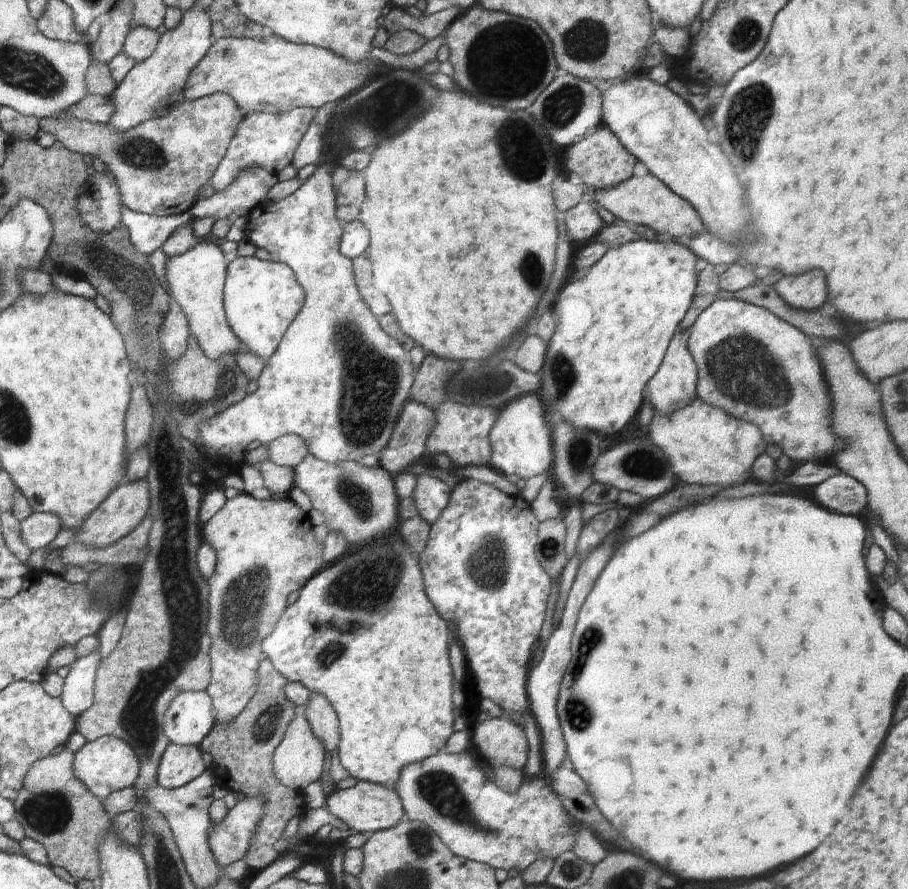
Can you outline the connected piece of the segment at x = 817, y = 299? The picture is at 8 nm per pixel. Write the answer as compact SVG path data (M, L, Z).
M818 270L784 275L775 283L774 288L790 306L805 311L820 309L828 302L826 280Z

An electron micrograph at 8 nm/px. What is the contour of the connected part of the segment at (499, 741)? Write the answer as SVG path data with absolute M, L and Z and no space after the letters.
M508 716L488 717L478 723L471 736L482 756L494 767L512 767L522 771L528 758L528 743L523 728Z

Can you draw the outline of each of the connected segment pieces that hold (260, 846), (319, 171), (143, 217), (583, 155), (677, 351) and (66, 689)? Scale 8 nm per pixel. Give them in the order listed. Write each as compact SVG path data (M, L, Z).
M265 658L260 667L260 692L256 691L256 700L247 704L235 719L227 723L215 723L214 730L207 735L207 740L199 744L202 753L212 756L212 768L219 786L228 791L242 792L244 796L263 797L263 817L255 826L251 846L244 855L244 862L251 871L259 872L270 867L284 852L274 850L274 844L283 836L288 821L293 816L303 816L305 801L303 791L284 786L275 775L274 752L283 742L287 728L295 716L295 706L288 700L286 693L287 679Z
M329 161L324 163L316 163L316 169L314 173L302 182L300 188L279 200L272 203L270 201L260 203L254 211L250 211L247 214L248 222L246 232L246 239L250 241L257 248L264 248L270 252L271 260L282 262L287 264L296 274L300 286L302 286L305 294L305 301L300 309L300 312L296 315L296 318L292 321L291 326L283 336L282 342L279 344L278 350L270 359L265 360L262 372L257 376L258 388L251 394L247 394L239 403L231 404L230 407L224 409L222 412L211 416L211 419L206 419L199 426L199 440L201 443L199 446L201 450L198 450L202 455L213 465L220 467L222 470L233 472L232 468L238 469L240 462L244 456L236 456L236 444L242 442L242 444L248 444L252 440L260 442L260 444L268 445L275 439L281 436L291 434L301 436L307 444L309 454L314 455L316 458L325 460L329 463L337 463L342 461L356 461L360 460L366 454L374 454L378 456L381 450L388 444L395 424L401 415L403 406L410 400L411 386L415 379L416 367L402 358L402 346L390 338L388 334L384 334L384 330L380 328L376 316L370 312L370 308L364 304L364 299L361 294L358 294L356 290L356 282L354 282L354 271L352 268L352 261L349 258L344 258L339 251L339 242L342 236L343 224L338 220L336 216L337 204L335 199L335 192L333 191L333 180L331 172L335 170L335 166L330 164Z
M126 205L121 206L121 223L128 229L131 243L148 257L164 244L175 228L192 220L189 212L176 211L157 217L133 211Z
M604 124L595 133L575 142L567 150L565 156L566 160L563 170L566 173L574 172L574 174L578 174L582 178L584 185L590 190L594 190L594 193L615 187L628 180L633 176L632 169L637 162L637 158L624 148L620 139Z
M689 329L676 331L670 339L667 351L656 374L647 382L646 397L656 413L670 414L674 409L691 403L697 396L697 366L687 347Z
M99 650L78 658L64 679L63 693L58 698L75 718L92 706L95 674L100 660Z

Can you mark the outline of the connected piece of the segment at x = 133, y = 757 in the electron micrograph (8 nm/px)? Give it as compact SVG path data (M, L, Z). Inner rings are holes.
M104 735L99 739L87 741L80 750L75 752L73 766L75 775L99 797L101 802L114 791L126 787L134 788L139 778L140 767L140 756L136 754L136 750L127 741L112 735Z

